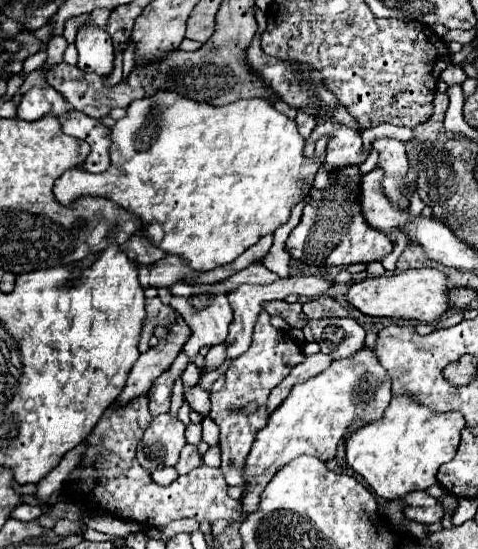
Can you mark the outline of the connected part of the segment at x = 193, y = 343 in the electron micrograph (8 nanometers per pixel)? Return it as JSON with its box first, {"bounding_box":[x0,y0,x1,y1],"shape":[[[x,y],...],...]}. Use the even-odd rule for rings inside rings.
{"bounding_box":[170,294,234,360],"shape":[[[216,294],[216,298],[210,300],[210,306],[202,310],[194,310],[188,298],[172,298],[170,306],[180,312],[192,328],[192,336],[184,346],[184,352],[190,356],[190,360],[202,346],[216,346],[226,340],[234,312],[230,310],[230,302],[226,302],[224,294]]]}

